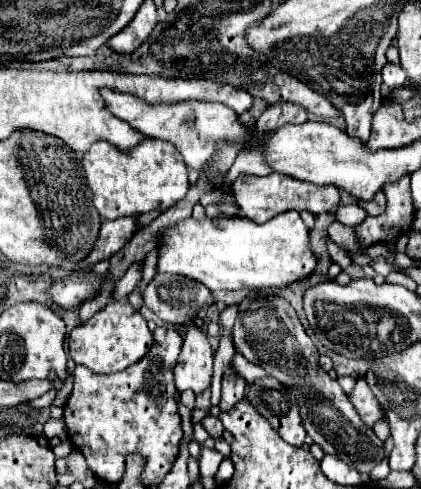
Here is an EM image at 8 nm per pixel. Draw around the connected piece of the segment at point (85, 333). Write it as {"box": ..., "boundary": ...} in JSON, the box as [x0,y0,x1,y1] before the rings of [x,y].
{"box":[70,301,152,373],"boundary":[[[116,301],[116,305],[106,305],[84,325],[72,329],[70,333],[70,357],[74,363],[82,363],[96,373],[116,373],[136,361],[140,361],[152,347],[152,331],[146,325],[146,319],[132,309],[126,301]]]}

